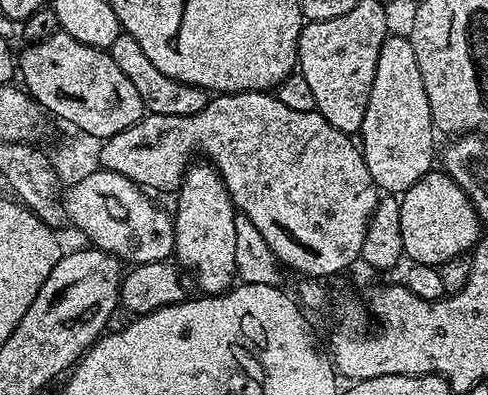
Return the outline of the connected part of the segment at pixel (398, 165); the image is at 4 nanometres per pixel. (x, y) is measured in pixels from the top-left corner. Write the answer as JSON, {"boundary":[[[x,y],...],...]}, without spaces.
{"boundary":[[[392,33],[385,40],[385,44],[381,44],[381,56],[377,56],[377,72],[373,76],[373,88],[369,92],[369,104],[365,108],[365,120],[361,131],[361,149],[363,151],[363,159],[369,168],[369,176],[373,176],[376,186],[380,191],[386,192],[391,196],[402,196],[406,190],[413,188],[413,184],[417,184],[417,180],[421,180],[421,176],[425,176],[433,169],[434,160],[437,158],[437,150],[435,154],[435,138],[437,139],[437,131],[433,124],[433,116],[429,112],[429,96],[425,96],[425,84],[421,80],[421,68],[417,64],[417,55],[413,52],[413,44],[410,37]]]}

